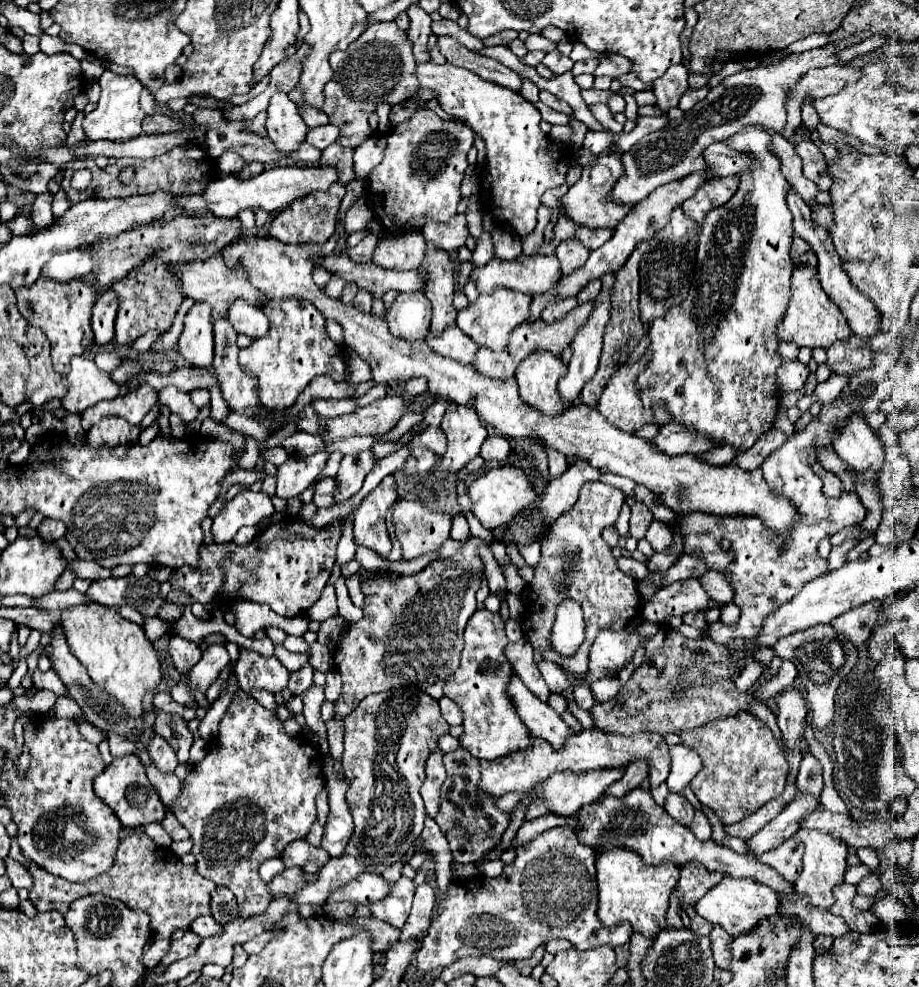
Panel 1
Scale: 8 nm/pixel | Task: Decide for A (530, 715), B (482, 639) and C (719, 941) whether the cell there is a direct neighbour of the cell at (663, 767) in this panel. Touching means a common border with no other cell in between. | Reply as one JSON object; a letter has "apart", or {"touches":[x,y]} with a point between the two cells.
{"A":{"touches":[549,742]},"B":{"touches":[509,753]},"C":"apart"}

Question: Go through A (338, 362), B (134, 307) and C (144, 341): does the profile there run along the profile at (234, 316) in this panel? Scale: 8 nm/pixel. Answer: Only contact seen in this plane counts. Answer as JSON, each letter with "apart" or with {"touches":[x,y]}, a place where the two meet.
{"A":{"touches":[268,323]},"B":"apart","C":"apart"}

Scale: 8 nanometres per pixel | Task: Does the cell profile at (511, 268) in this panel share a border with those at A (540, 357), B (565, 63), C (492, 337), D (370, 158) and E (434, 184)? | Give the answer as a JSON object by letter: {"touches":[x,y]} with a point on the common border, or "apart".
{"A":"apart","B":"apart","C":{"touches":[507,288]},"D":"apart","E":"apart"}

